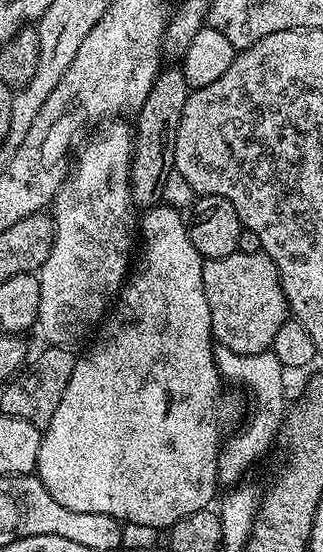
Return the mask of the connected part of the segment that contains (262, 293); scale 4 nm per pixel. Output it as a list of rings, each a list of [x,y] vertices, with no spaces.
[[[264,251],[235,252],[223,259],[206,260],[203,264],[203,291],[211,311],[214,342],[220,348],[230,349],[244,357],[266,352],[272,346],[279,327],[283,327],[290,316],[279,283],[279,271]]]

